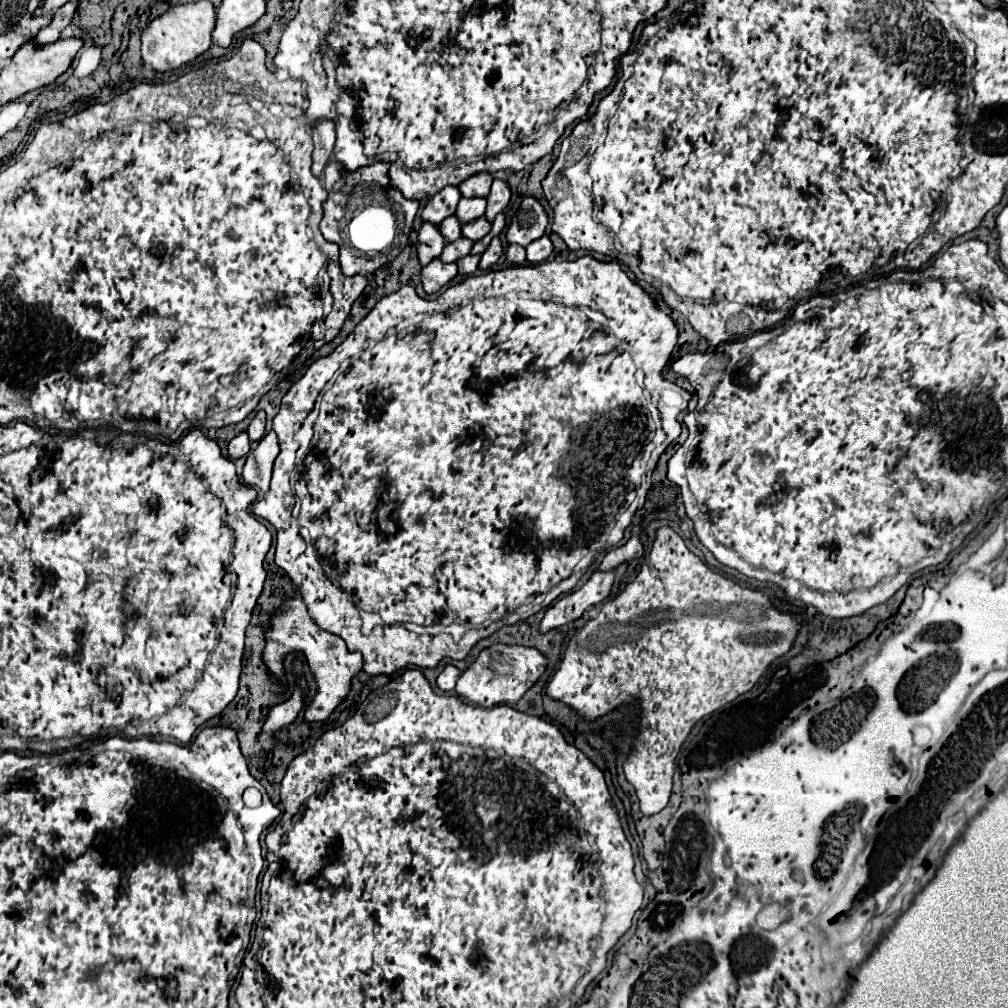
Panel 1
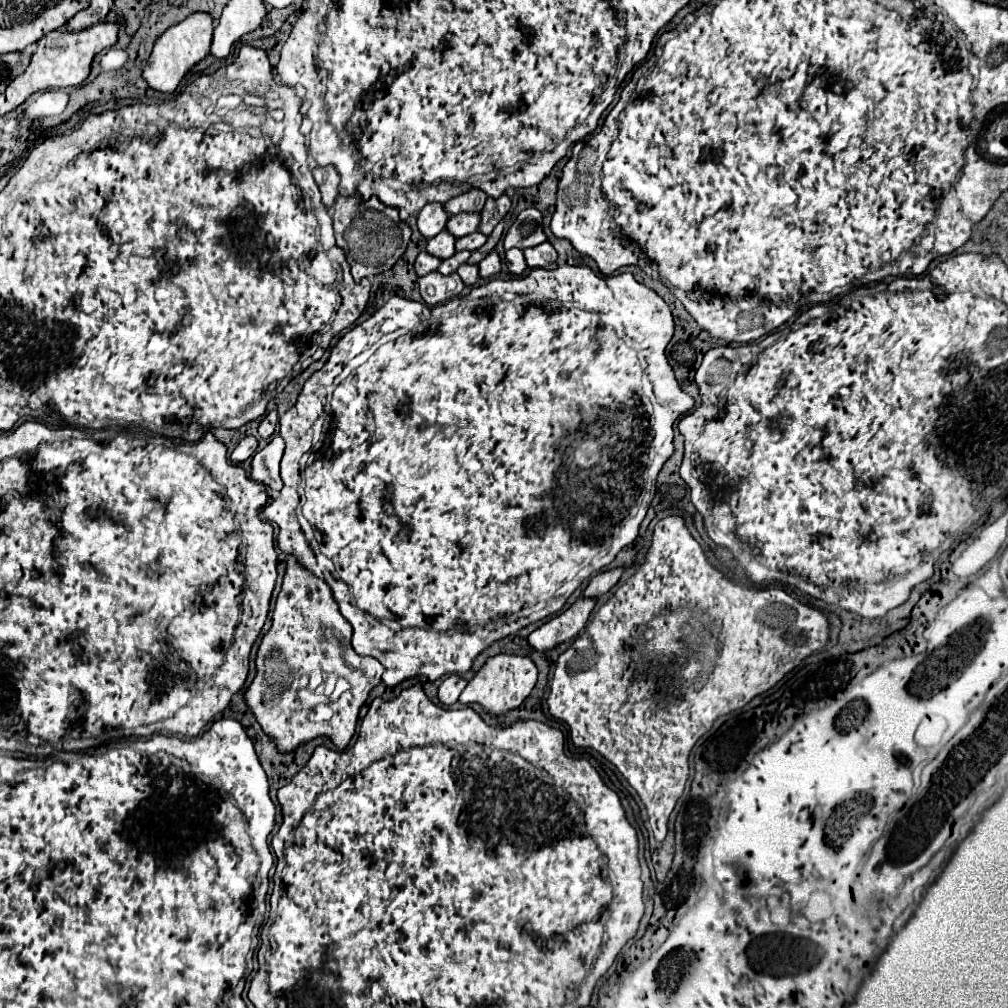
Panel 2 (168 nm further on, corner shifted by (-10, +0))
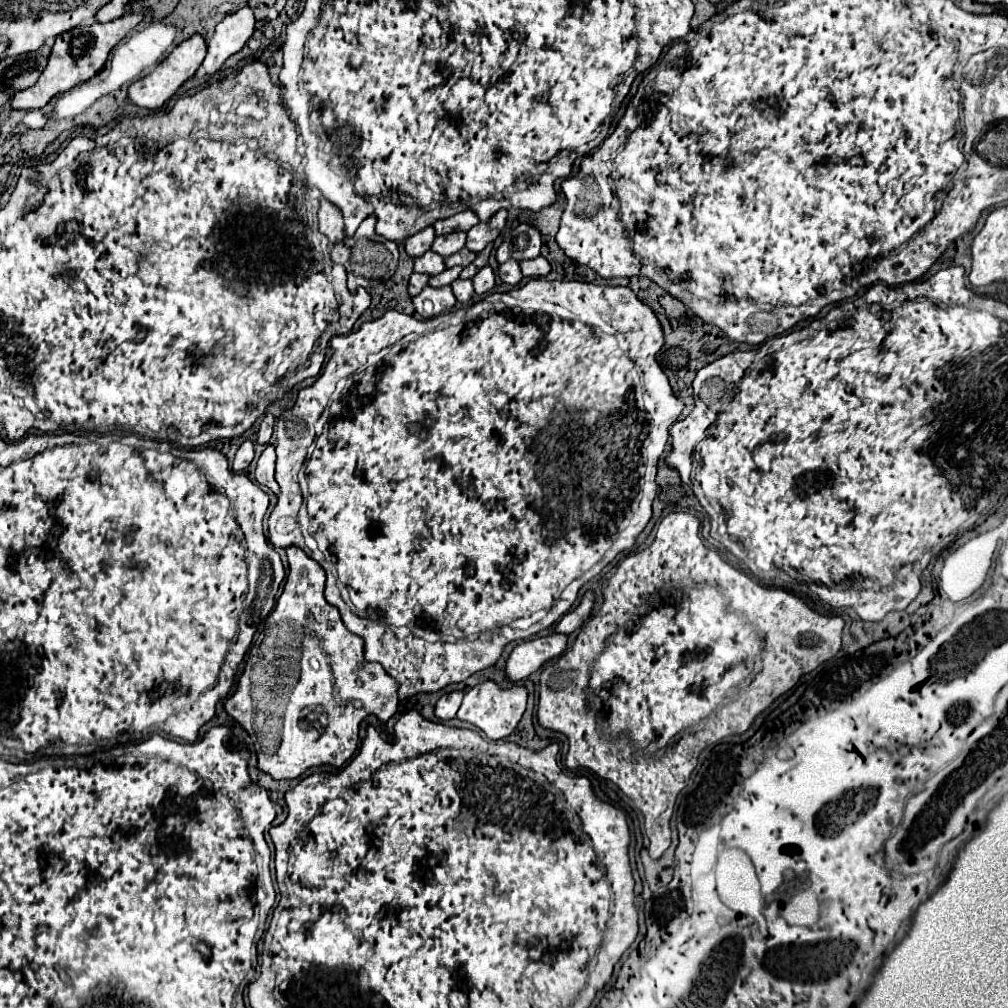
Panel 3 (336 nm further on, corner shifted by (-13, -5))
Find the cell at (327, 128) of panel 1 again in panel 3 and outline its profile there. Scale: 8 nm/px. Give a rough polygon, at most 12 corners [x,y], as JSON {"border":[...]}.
{"border":[[325,197],[319,199],[319,231],[331,245],[341,243],[343,217]]}

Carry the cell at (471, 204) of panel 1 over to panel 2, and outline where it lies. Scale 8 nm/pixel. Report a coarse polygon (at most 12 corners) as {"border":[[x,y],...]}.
{"border":[[480,212],[450,216],[448,228],[456,238],[478,230]]}

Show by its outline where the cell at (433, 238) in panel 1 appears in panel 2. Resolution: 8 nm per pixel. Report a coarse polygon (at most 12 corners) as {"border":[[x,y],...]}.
{"border":[[428,252],[418,254],[414,268],[418,276],[434,272],[442,260]]}

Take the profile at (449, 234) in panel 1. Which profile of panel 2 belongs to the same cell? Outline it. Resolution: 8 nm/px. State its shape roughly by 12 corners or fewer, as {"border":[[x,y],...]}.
{"border":[[448,230],[428,240],[426,252],[446,260],[456,252]]}

